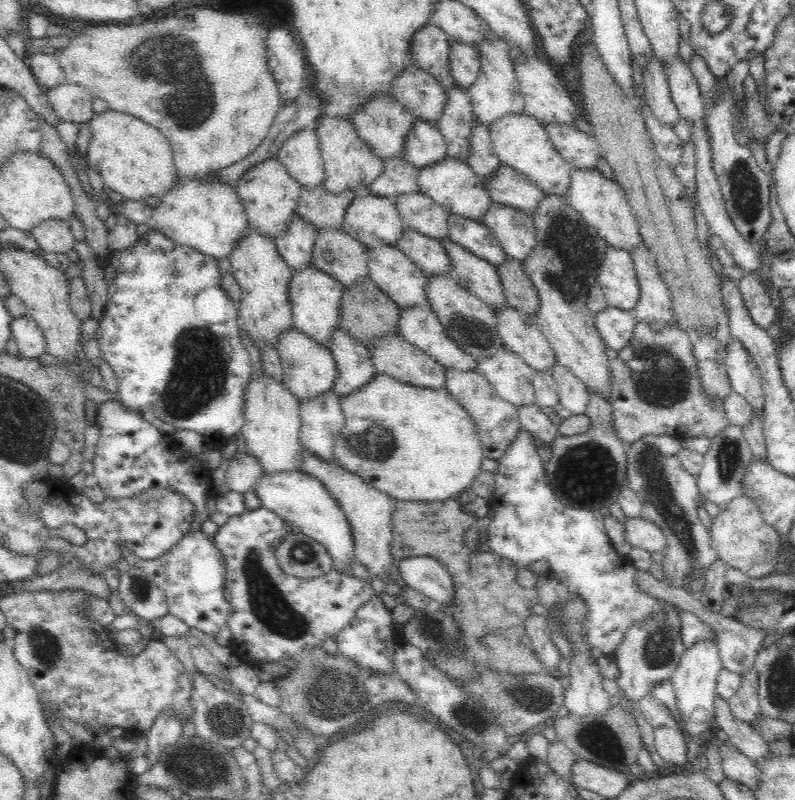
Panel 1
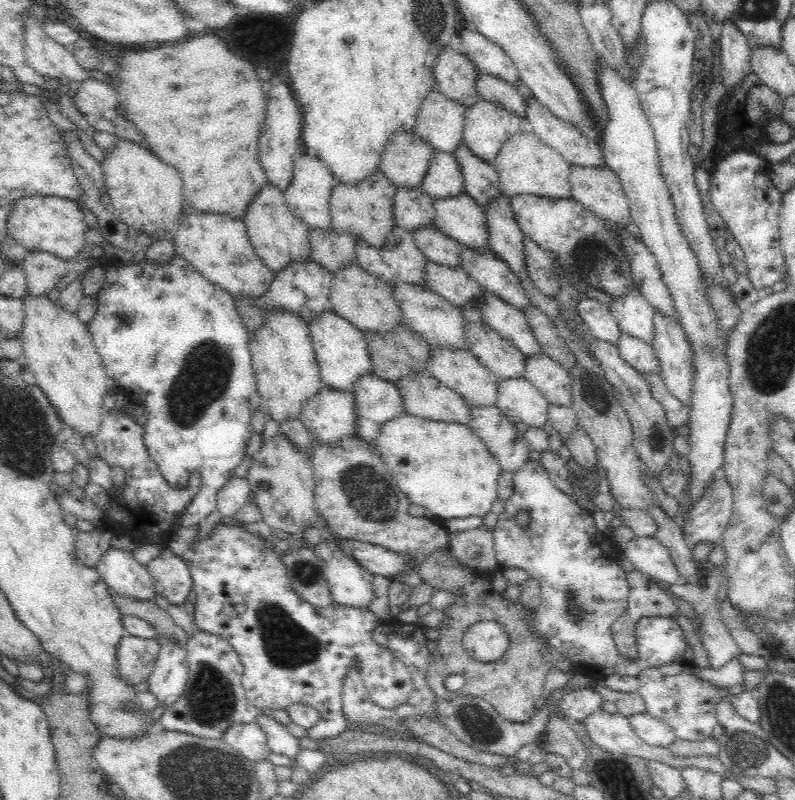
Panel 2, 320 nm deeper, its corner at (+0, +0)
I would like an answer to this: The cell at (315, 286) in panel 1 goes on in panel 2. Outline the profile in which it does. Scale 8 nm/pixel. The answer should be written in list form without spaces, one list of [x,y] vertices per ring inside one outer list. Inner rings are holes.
[[[332,311],[310,321],[308,328],[319,362],[323,387],[334,391],[352,391],[361,376],[372,373],[373,366],[365,333],[359,331],[352,323]]]

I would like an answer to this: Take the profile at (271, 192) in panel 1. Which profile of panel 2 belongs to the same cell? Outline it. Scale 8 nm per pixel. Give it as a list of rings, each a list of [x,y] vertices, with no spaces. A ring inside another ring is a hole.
[[[267,182],[247,206],[243,221],[246,223],[246,232],[254,247],[254,252],[274,274],[282,271],[289,264],[310,261],[311,246],[308,225],[292,214],[283,192],[278,187]]]

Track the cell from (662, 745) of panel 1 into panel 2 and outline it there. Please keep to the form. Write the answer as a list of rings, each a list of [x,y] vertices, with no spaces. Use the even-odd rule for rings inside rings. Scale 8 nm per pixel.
[[[647,712],[628,716],[628,723],[632,730],[645,742],[652,746],[667,747],[677,738],[674,731],[658,718]]]

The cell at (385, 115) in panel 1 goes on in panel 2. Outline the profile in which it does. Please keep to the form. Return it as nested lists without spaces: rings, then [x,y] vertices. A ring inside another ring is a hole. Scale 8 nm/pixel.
[[[413,130],[396,133],[380,156],[380,172],[396,188],[420,187],[432,164],[434,151]]]

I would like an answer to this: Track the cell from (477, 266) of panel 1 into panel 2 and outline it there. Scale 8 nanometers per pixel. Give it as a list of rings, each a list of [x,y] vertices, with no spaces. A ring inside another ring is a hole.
[[[484,292],[483,303],[479,310],[483,322],[512,343],[524,358],[542,353],[541,346],[523,312],[490,293]]]

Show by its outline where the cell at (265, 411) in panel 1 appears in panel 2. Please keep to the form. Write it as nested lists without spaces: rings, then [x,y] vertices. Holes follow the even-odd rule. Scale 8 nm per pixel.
[[[280,434],[264,440],[261,448],[251,456],[251,467],[246,471],[252,501],[259,506],[261,519],[271,529],[290,533],[292,536],[304,534],[317,518],[315,508],[315,484],[310,457],[296,449]]]

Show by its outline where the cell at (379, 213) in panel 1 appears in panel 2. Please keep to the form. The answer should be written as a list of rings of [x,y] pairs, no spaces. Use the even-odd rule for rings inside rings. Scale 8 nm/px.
[[[394,227],[387,243],[380,248],[372,247],[362,239],[358,239],[355,246],[356,260],[355,264],[360,265],[368,274],[390,283],[392,288],[395,284],[404,283],[429,289],[425,281],[425,270],[427,267],[426,257],[422,251],[416,247],[413,233],[404,231],[400,227]]]

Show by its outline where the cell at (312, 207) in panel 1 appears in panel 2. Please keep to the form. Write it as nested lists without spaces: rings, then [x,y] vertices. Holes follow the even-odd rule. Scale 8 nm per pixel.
[[[332,228],[327,231],[309,229],[311,246],[310,260],[334,274],[356,260],[356,238],[348,233],[336,234]]]

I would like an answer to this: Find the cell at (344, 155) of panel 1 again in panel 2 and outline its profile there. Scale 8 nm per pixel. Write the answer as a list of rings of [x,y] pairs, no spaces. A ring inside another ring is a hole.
[[[381,172],[376,176],[368,176],[368,180],[357,185],[337,183],[329,200],[332,230],[338,235],[348,233],[372,247],[380,248],[385,245],[395,227],[393,202],[396,189]]]

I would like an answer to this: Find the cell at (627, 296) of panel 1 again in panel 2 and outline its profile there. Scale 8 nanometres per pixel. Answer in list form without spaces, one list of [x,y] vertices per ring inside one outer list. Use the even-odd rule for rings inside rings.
[[[630,287],[624,296],[614,299],[608,306],[622,333],[653,344],[655,311],[638,287]]]

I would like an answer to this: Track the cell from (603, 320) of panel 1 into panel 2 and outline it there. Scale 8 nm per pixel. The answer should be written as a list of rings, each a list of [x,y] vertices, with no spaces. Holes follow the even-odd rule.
[[[621,333],[617,347],[620,356],[640,374],[660,373],[661,364],[653,345]]]

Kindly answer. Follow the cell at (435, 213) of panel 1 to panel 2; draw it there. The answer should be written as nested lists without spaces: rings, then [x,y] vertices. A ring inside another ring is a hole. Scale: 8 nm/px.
[[[434,224],[415,230],[413,237],[416,247],[422,251],[427,261],[443,267],[460,267],[461,250],[455,240],[446,236]]]

